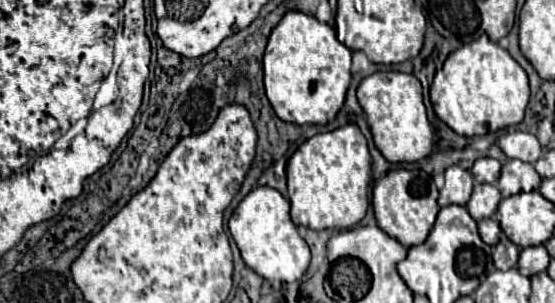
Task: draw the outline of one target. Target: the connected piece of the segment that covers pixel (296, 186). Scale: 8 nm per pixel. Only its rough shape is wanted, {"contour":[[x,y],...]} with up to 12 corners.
{"contour":[[357,124],[305,140],[287,162],[293,224],[351,228],[369,206]]}

